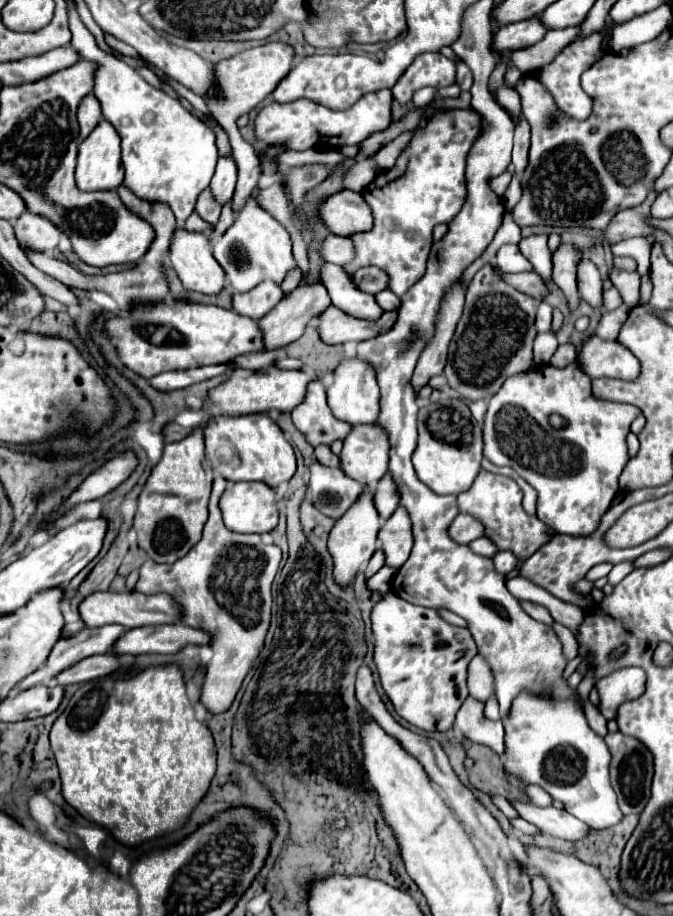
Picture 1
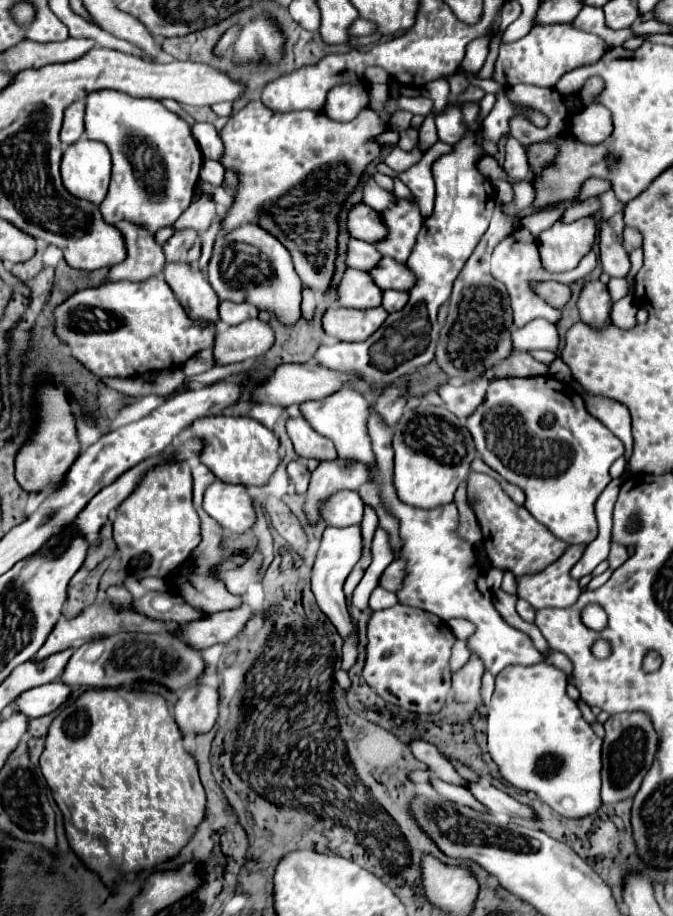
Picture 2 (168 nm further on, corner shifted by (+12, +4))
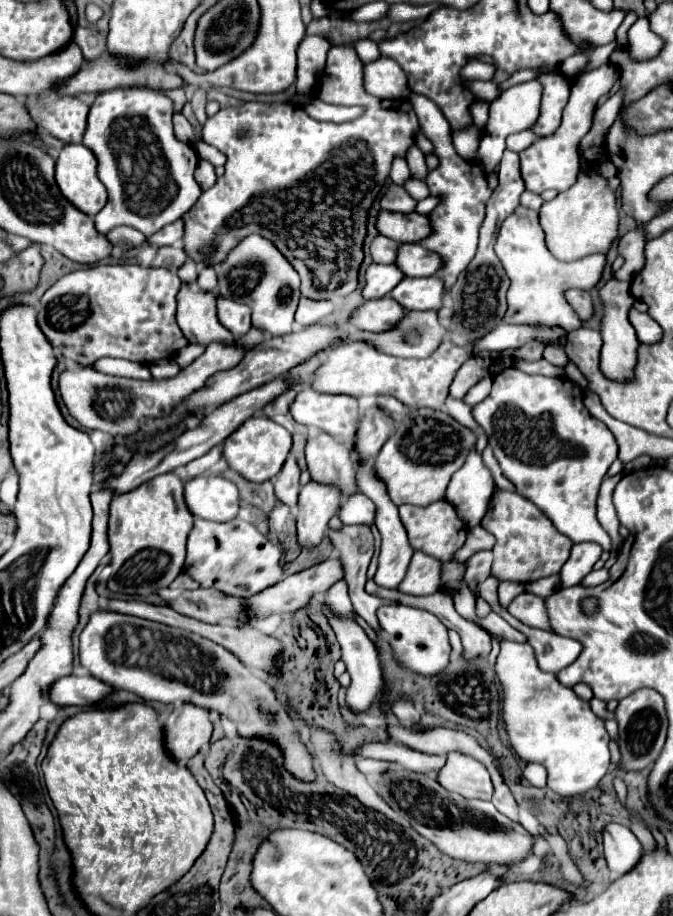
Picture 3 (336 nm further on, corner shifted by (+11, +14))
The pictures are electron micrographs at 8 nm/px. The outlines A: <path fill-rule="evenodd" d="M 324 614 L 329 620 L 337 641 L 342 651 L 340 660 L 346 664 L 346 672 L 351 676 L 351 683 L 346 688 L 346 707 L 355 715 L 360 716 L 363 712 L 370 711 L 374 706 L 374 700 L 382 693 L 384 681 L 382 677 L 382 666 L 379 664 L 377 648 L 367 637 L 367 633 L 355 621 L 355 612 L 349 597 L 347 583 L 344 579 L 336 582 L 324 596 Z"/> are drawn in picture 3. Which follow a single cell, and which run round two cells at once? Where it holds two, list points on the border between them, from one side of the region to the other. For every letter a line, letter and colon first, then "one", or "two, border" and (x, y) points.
A: two, border (324, 607), (334, 615), (354, 620)

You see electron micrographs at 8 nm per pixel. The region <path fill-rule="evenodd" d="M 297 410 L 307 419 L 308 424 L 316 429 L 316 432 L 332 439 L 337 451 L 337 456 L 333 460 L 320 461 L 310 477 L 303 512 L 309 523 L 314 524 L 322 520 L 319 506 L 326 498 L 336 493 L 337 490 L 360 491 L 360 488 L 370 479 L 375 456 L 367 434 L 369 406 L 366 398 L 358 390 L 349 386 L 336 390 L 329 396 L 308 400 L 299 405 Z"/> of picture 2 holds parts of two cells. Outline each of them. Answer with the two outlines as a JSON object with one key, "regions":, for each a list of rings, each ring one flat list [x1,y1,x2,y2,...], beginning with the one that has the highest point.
{"regions":[[[350,386,342,388,329,396,308,400,299,405,297,410,307,419,308,424,316,429,316,432,332,439,337,455,340,455,342,459,362,462,371,472,374,467,375,456,367,434,369,406,366,398,358,390]],[[340,455,333,460,320,461,312,472,310,485,306,493,303,512,309,523,318,523,321,519,319,506,337,490,360,491,368,483,370,472,362,462,342,459]]]}

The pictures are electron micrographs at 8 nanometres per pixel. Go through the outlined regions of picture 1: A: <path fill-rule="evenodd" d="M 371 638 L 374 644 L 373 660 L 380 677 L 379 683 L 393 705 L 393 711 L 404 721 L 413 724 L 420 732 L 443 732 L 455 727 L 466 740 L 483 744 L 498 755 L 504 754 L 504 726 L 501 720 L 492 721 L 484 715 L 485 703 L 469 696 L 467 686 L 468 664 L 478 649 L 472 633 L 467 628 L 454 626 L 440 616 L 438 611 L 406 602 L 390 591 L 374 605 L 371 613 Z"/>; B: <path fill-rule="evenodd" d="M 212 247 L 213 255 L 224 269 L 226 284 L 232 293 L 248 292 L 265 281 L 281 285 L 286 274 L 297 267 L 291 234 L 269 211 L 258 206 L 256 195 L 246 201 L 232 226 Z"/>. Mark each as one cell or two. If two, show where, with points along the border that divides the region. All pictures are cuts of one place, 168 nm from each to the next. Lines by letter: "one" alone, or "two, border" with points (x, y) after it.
A: two, border (468, 694), (455, 713), (454, 725)
B: one

